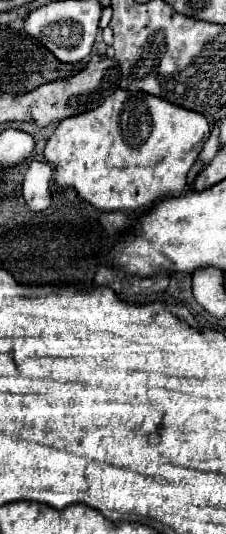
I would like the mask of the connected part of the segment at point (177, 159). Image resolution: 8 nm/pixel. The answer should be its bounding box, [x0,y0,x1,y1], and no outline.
[44,90,210,210]

